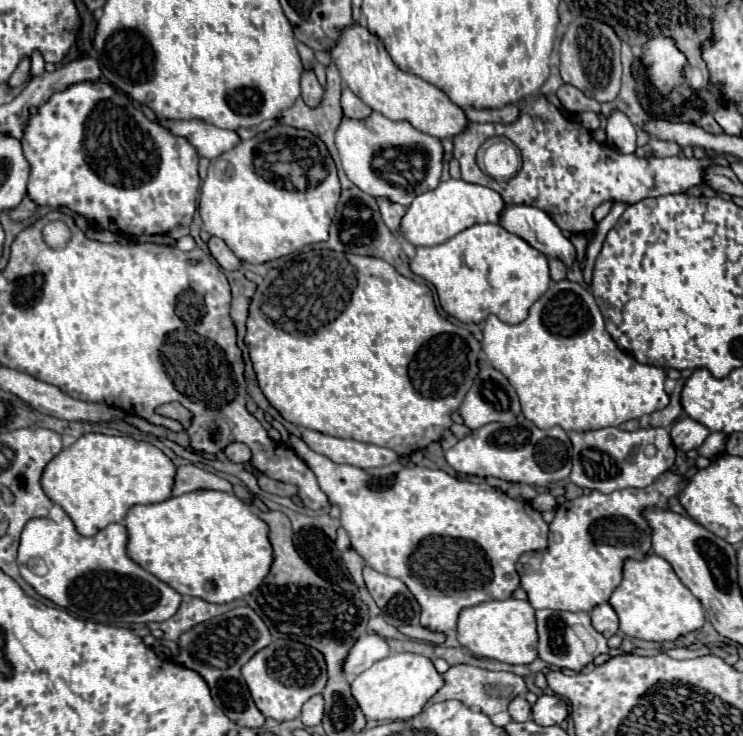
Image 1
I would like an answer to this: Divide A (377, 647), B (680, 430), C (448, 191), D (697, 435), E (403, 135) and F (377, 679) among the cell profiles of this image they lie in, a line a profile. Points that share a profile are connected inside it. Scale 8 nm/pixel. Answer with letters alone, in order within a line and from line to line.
A
B D
C
E
F

